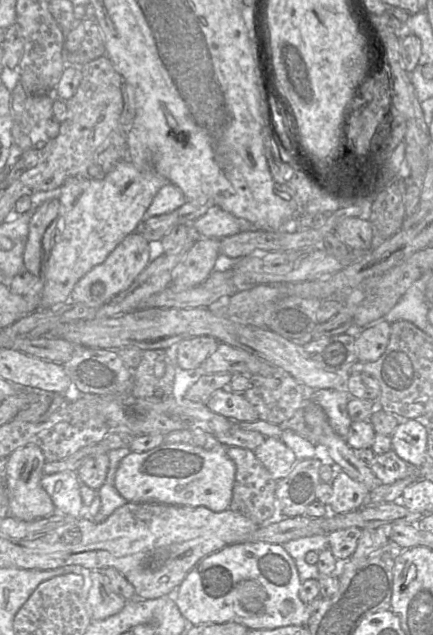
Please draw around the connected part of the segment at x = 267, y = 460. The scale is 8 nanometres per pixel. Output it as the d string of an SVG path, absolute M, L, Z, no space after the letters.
M267 437L254 453L276 481L287 476L298 461L294 452L277 437Z

